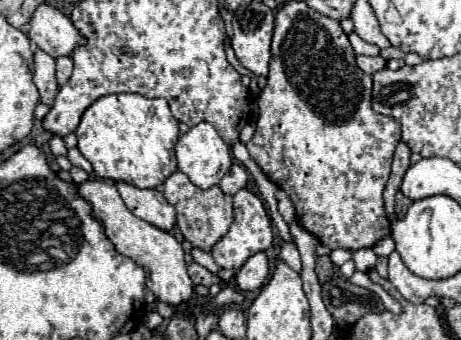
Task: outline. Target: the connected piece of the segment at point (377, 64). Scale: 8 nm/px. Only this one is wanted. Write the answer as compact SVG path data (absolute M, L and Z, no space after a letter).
M357 55L357 65L359 65L359 69L363 69L365 73L369 73L369 75L373 75L375 71L379 71L379 69L383 69L385 65L387 65L387 61L383 59L383 57L367 57L367 55Z

